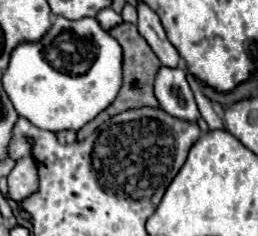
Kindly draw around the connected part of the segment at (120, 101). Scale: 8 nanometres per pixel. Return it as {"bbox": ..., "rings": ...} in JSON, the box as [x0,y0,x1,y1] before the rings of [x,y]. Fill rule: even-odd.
{"bbox":[78,23,160,141],"rings":[[[120,23],[120,25],[112,27],[108,33],[120,43],[122,53],[124,53],[124,61],[122,61],[122,87],[120,87],[120,93],[114,99],[114,103],[108,107],[108,113],[104,109],[92,123],[88,123],[78,133],[78,141],[84,141],[90,135],[90,131],[94,131],[100,123],[104,123],[108,117],[114,117],[114,115],[118,115],[122,111],[138,109],[138,107],[158,107],[158,99],[154,97],[154,77],[156,77],[156,71],[160,69],[160,61],[154,55],[154,51],[150,49],[150,45],[146,43],[146,39],[138,33],[136,25],[130,25],[130,23]]]}

